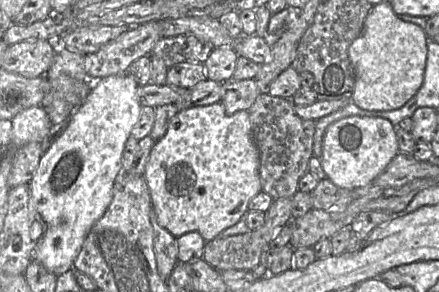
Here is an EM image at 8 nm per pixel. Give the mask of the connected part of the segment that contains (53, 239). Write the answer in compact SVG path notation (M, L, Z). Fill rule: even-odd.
M128 73L94 80L85 102L76 108L61 133L41 156L29 183L34 210L44 221L44 235L39 240L33 258L56 276L70 271L86 236L93 225L107 211L114 192L114 184L122 169L125 143L140 117L139 85Z

